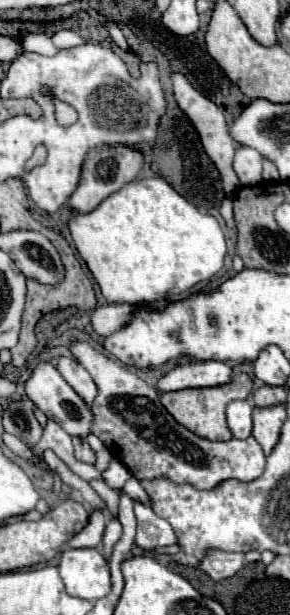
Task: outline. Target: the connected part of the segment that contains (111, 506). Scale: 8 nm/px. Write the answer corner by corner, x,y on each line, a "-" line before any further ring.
91,481
91,487
95,489
95,493
105,501
105,511
107,515
117,515
117,507
119,507
119,493
113,491
111,487
107,487
103,481

